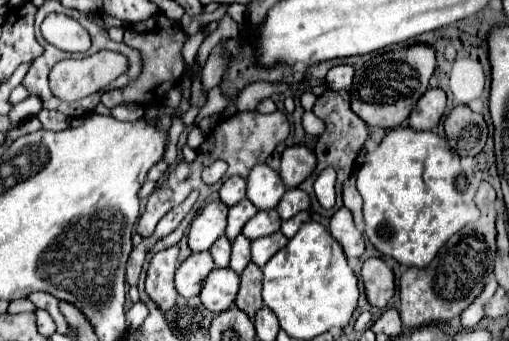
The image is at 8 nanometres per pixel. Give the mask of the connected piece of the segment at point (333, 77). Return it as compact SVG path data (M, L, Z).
M336 65L328 71L326 83L330 89L350 89L354 77L354 67L352 65Z

